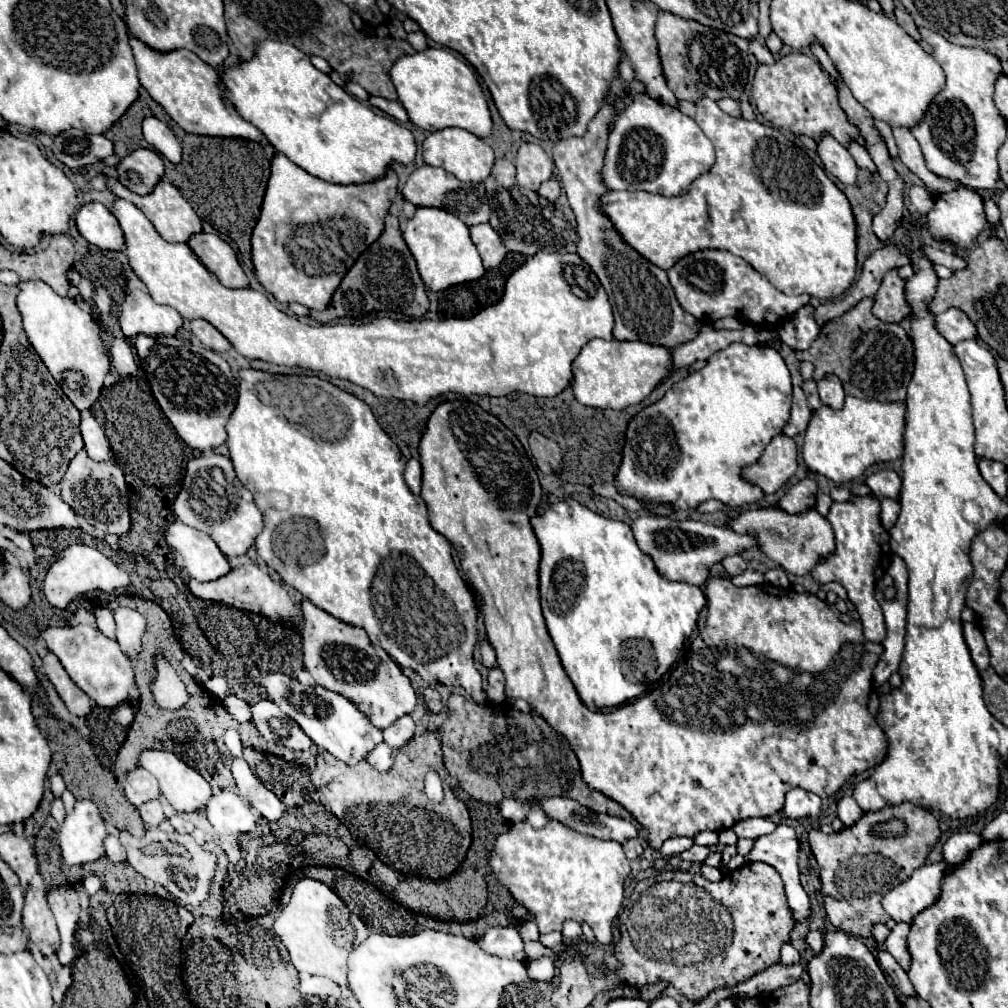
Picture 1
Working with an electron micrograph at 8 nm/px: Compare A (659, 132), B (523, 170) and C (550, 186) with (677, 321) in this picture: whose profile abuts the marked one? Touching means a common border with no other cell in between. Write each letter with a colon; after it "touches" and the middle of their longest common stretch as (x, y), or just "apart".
A: touches (605, 154)
B: touches (553, 162)
C: touches (560, 184)

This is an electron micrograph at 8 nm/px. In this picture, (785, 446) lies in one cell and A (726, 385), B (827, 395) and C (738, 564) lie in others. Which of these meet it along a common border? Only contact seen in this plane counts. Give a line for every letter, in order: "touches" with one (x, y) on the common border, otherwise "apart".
A: touches (754, 463)
B: apart
C: apart

